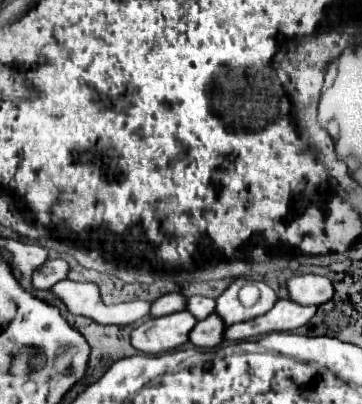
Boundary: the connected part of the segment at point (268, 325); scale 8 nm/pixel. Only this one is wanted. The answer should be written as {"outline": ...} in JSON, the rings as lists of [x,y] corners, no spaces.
{"outline":[[[278,300],[268,314],[248,322],[232,324],[226,328],[224,336],[228,340],[248,340],[270,332],[290,332],[304,326],[316,314],[316,310],[316,306],[302,306],[292,300]]]}

